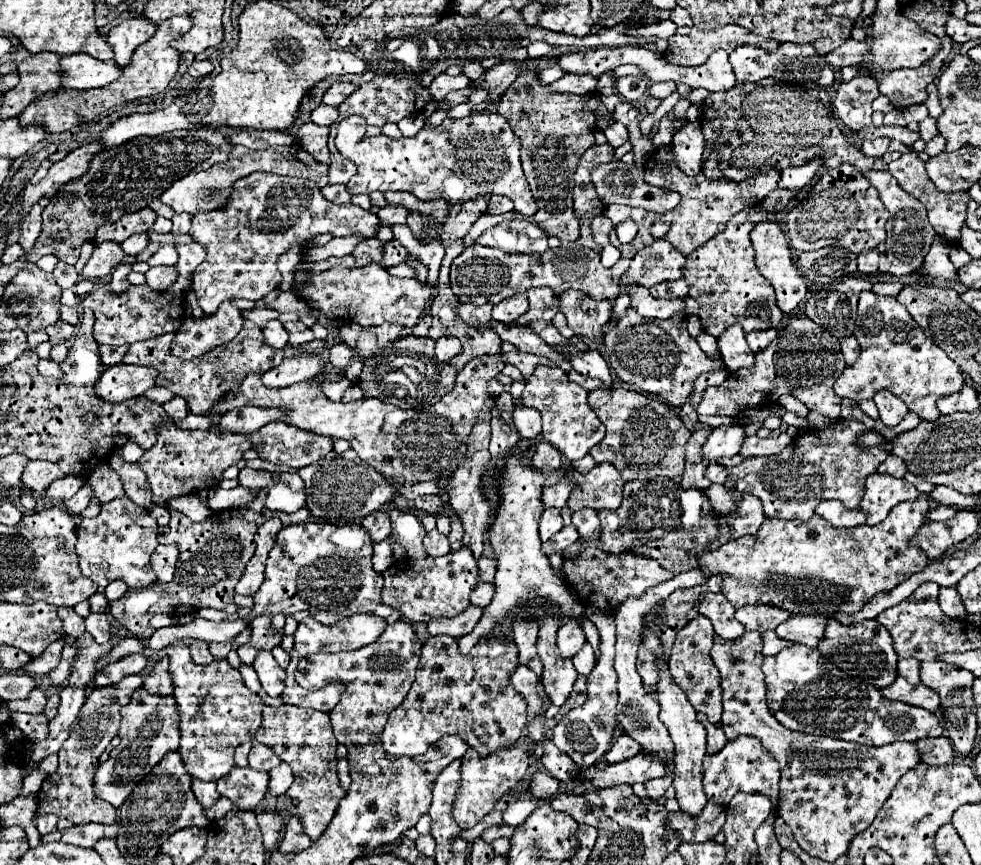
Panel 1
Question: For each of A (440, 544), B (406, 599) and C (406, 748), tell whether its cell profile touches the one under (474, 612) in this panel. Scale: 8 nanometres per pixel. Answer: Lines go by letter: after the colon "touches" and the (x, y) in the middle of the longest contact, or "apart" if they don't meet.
A: apart
B: touches (450, 616)
C: touches (445, 634)

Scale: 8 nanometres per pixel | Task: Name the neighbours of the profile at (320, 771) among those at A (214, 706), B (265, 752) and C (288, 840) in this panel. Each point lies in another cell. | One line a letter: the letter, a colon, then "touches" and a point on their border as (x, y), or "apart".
A: touches (260, 722)
B: touches (269, 748)
C: touches (301, 826)

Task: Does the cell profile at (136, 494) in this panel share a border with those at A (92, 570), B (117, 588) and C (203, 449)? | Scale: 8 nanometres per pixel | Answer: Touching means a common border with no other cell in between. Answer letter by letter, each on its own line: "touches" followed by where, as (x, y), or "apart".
A: touches (136, 502)
B: apart
C: touches (147, 481)

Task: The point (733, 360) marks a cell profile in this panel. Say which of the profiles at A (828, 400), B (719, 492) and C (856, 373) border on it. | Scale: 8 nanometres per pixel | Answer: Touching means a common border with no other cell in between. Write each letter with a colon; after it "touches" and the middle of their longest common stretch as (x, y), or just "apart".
A: touches (745, 367)
B: apart
C: apart

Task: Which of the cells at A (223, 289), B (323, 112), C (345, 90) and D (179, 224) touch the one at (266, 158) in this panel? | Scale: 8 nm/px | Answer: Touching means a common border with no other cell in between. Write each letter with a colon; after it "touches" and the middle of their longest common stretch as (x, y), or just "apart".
A: touches (250, 174)
B: apart
C: apart
D: touches (184, 212)

